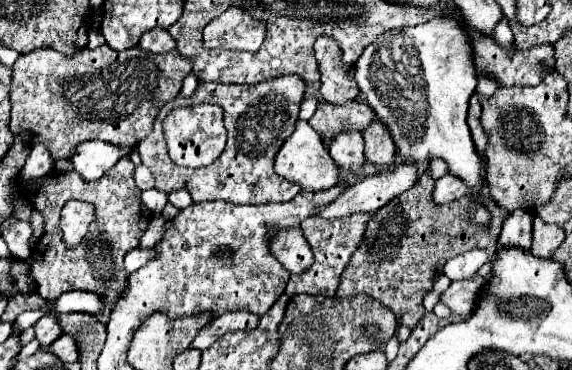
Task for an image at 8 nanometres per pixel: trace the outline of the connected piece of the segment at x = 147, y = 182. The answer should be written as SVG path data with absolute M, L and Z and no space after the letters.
M142 164L136 168L134 180L136 180L136 186L138 186L140 190L150 190L150 188L156 186L156 182L154 182L154 178L152 178L152 172L150 172L148 168L144 168Z

